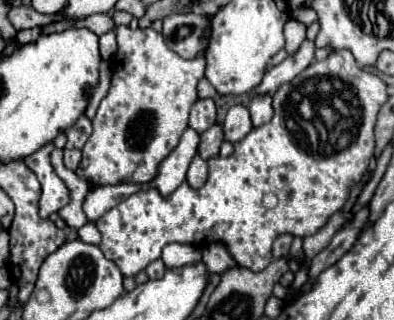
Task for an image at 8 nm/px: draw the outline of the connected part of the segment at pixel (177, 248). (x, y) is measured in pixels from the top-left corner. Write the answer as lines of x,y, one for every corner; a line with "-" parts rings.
169,243
163,249
161,255
163,263
167,265
167,269
171,267
185,267
185,265
193,265
197,261
201,261
201,249
195,245
183,245
183,243

